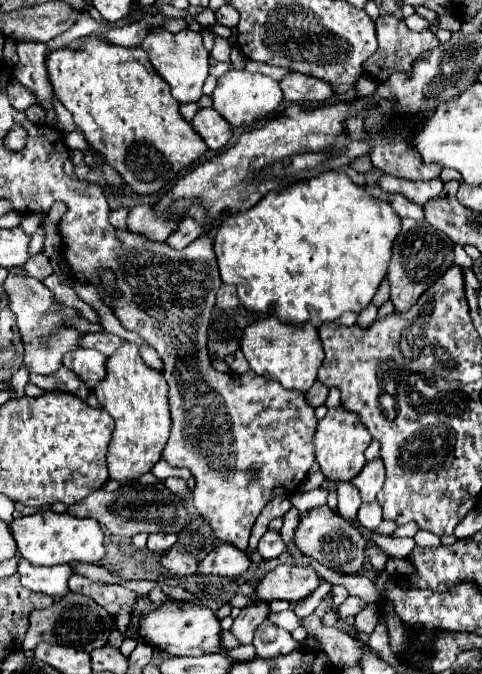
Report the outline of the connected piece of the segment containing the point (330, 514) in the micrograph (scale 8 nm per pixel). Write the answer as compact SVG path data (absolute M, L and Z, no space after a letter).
M319 506L301 516L299 526L295 528L295 546L303 556L315 558L319 564L339 572L339 574L355 574L361 570L365 560L365 540L357 528L353 528L347 520L337 516L329 506Z

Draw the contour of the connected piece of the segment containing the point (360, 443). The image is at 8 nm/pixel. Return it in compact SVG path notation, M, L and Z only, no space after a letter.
M341 406L329 408L327 416L319 422L317 434L313 438L315 454L317 454L317 462L321 466L321 472L333 482L355 478L359 474L359 470L365 466L365 462L367 462L363 452L369 446L369 442L371 442L371 434L367 432L367 428L363 428L357 414L347 412Z

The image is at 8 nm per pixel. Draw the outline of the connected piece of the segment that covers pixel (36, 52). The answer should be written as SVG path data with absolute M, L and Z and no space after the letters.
M17 42L17 56L19 64L13 68L15 78L27 86L31 92L39 96L39 102L45 104L49 110L53 110L51 104L51 84L47 78L47 66L45 66L45 54L47 46L45 44L31 44L31 42Z

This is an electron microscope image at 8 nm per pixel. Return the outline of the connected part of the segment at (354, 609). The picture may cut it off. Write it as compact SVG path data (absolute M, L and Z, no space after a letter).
M349 598L345 602L345 608L339 608L339 616L341 618L347 618L347 616L357 616L361 612L361 600L359 598Z

